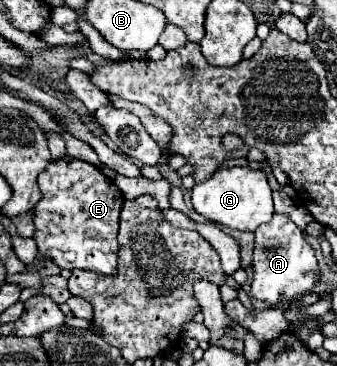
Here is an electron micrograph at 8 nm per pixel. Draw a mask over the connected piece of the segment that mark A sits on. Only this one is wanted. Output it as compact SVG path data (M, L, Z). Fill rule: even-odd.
M273 214L269 224L255 230L255 252L253 252L253 284L251 294L267 304L283 304L291 298L313 292L317 282L317 260L313 248L303 240L305 234L285 214Z

